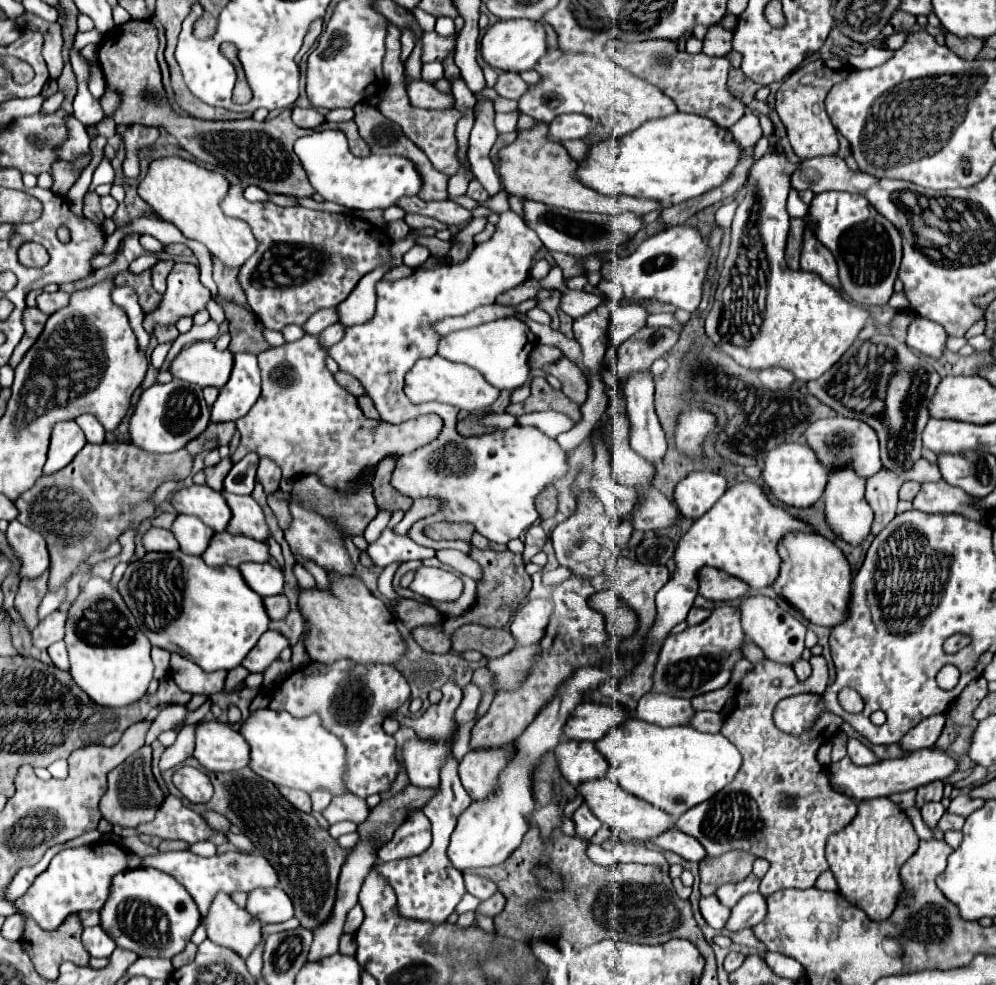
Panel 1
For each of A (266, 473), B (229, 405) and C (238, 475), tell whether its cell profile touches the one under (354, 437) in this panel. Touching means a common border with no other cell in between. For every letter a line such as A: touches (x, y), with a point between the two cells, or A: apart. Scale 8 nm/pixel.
A: touches (275, 463)
B: touches (260, 388)
C: touches (248, 453)

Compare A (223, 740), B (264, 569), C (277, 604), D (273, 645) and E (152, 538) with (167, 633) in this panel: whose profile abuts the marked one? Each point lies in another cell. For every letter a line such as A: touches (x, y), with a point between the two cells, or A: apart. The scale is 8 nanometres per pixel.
A: apart
B: touches (247, 584)
C: touches (265, 610)
D: touches (255, 645)
E: touches (163, 551)

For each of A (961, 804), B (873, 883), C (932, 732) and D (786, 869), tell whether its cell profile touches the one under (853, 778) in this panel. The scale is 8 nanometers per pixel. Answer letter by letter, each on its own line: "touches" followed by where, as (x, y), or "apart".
A: apart
B: touches (873, 798)
C: touches (919, 750)
D: touches (837, 790)

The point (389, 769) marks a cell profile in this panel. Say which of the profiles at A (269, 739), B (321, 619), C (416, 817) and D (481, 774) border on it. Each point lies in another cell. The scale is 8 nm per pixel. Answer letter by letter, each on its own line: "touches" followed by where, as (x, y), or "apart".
A: touches (325, 729)
B: touches (352, 660)
C: apart
D: apart

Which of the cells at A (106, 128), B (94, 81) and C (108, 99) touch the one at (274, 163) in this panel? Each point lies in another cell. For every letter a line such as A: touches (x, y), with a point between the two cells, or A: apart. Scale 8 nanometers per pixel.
A: touches (114, 122)
B: touches (101, 73)
C: touches (119, 97)

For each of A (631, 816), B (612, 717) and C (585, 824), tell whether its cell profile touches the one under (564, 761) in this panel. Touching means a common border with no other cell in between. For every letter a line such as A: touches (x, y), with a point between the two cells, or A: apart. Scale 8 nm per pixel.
A: touches (592, 779)
B: touches (579, 740)
C: apart

